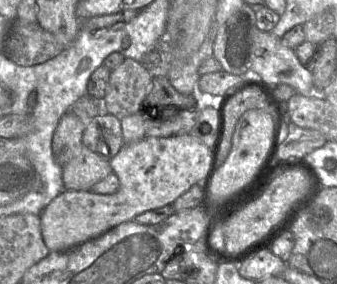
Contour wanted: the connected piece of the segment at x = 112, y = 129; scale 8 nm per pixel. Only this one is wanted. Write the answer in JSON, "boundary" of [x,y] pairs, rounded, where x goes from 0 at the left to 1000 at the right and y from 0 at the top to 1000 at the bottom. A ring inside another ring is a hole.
{"boundary":[[[315,398],[249,430],[246,514],[318,560],[356,532],[368,511],[356,419]]]}

